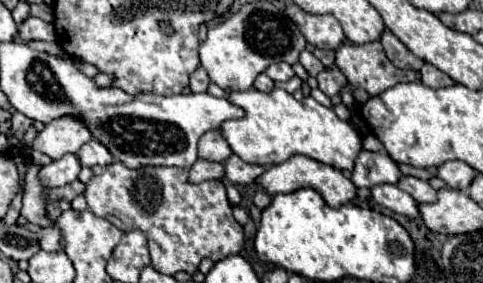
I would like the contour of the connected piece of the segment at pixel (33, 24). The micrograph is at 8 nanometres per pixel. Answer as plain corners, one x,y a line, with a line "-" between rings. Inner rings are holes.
29,16
21,26
19,26
19,36
23,42
27,40
45,40
45,42
53,42
57,39
57,33
54,25
41,20
41,18
35,18
35,16

